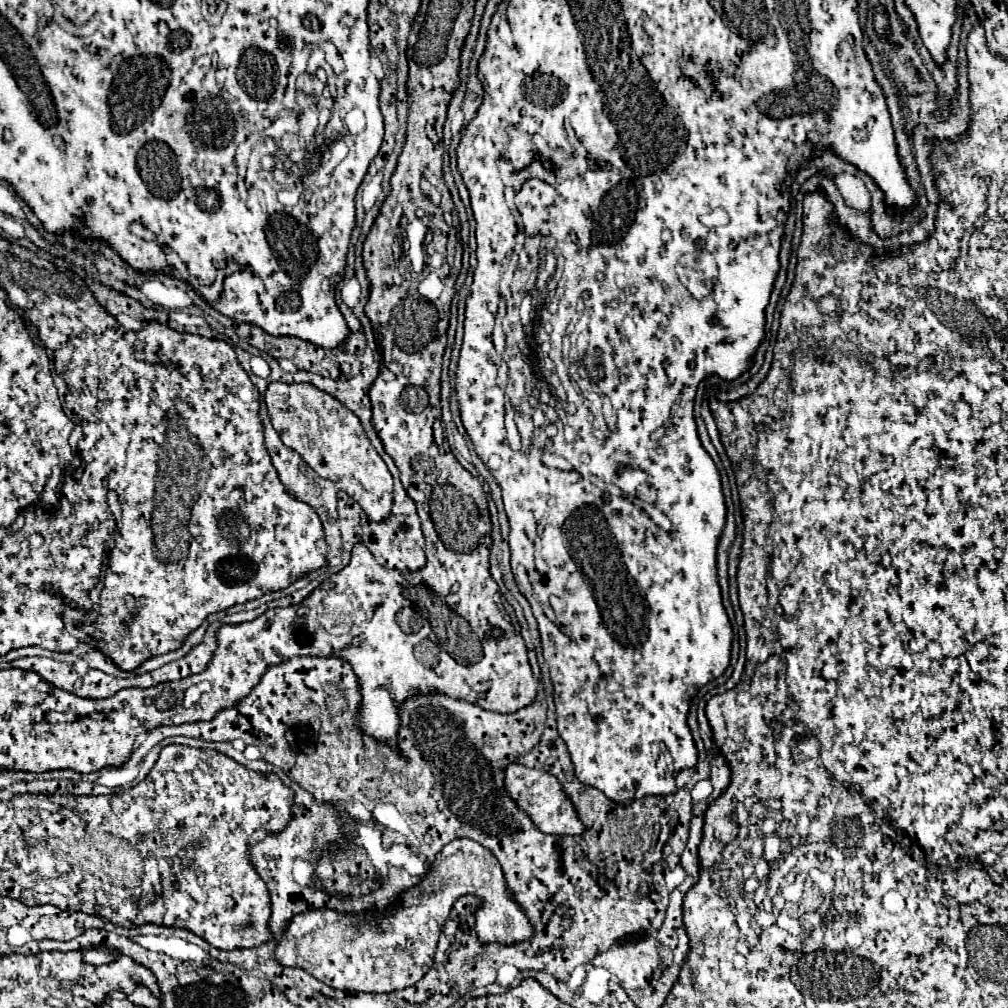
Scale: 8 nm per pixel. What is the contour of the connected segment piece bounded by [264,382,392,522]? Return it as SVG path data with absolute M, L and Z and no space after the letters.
M270 382L264 400L270 422L282 442L296 450L316 474L336 482L340 490L360 504L370 520L378 522L390 514L392 474L368 440L360 418L352 410L312 384Z

